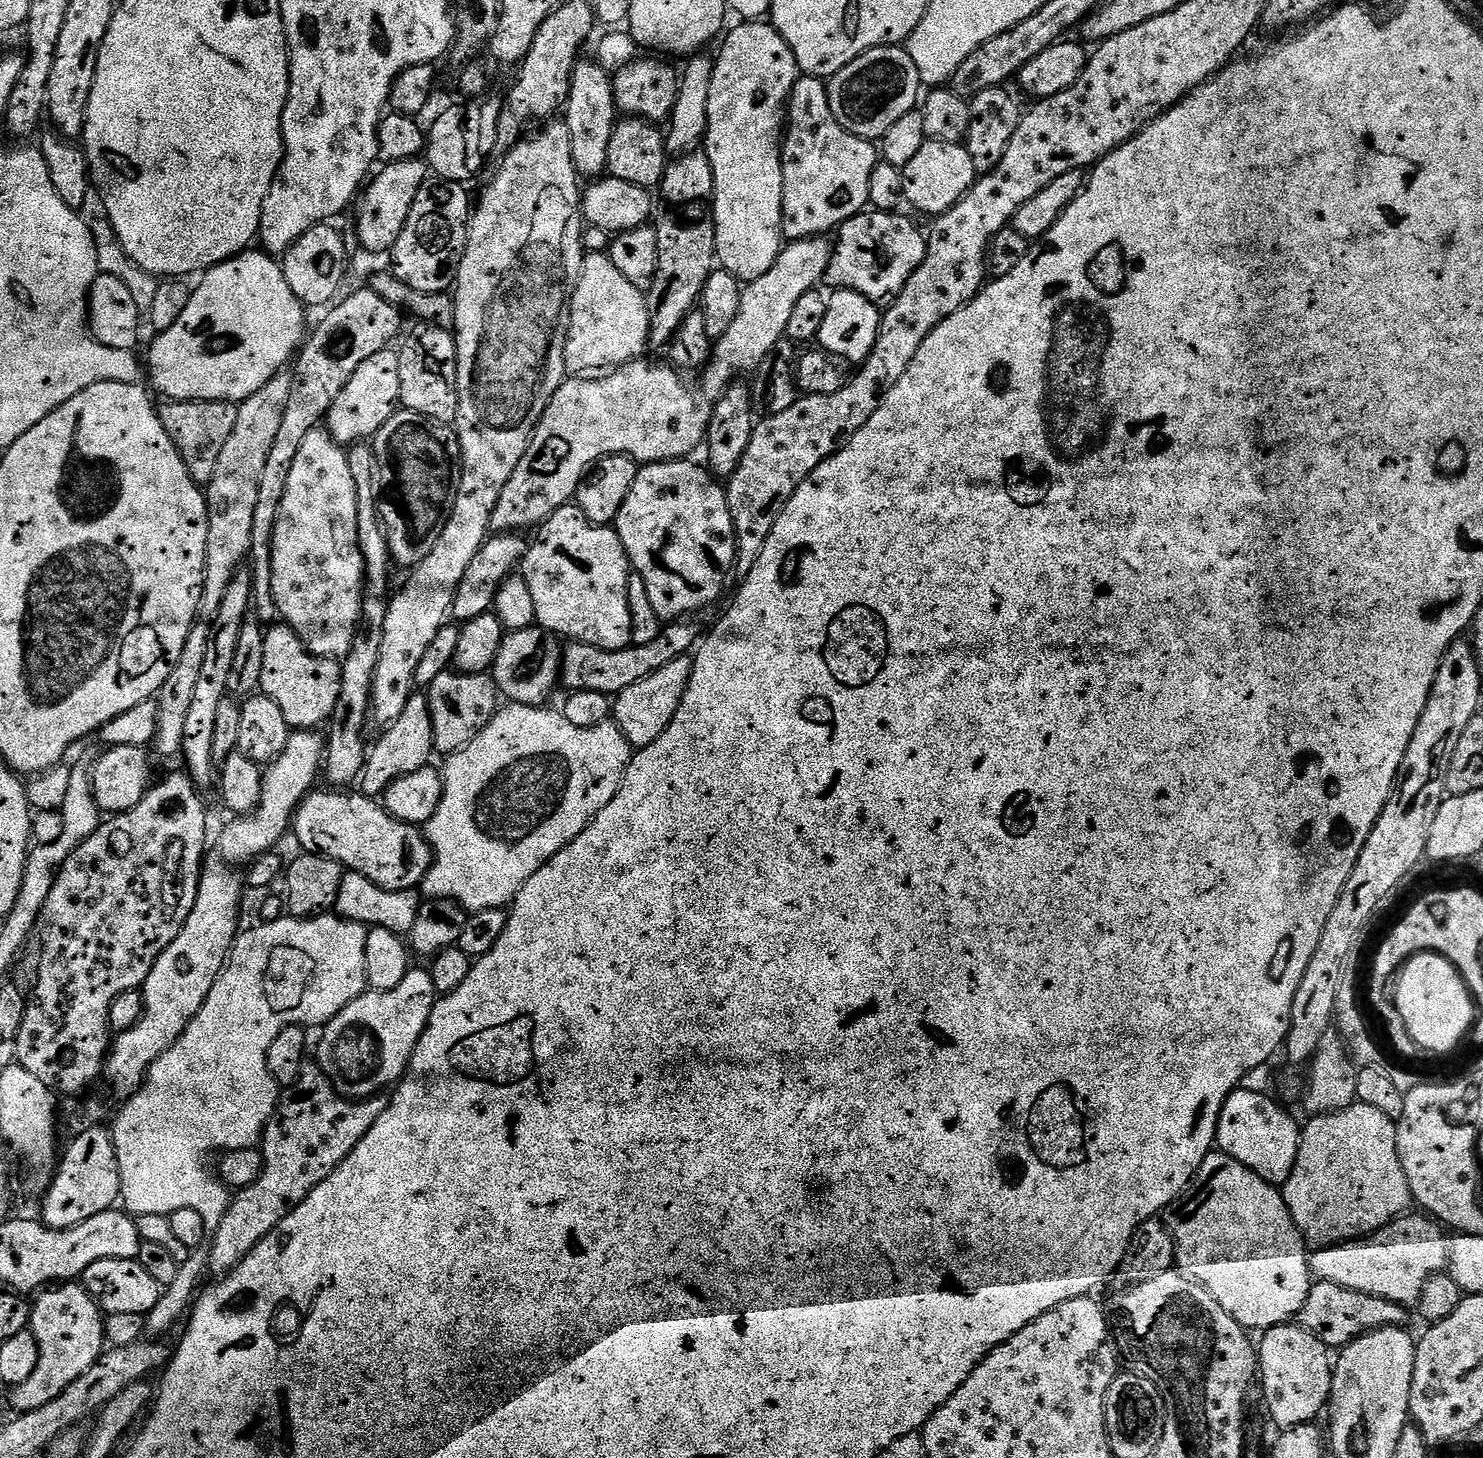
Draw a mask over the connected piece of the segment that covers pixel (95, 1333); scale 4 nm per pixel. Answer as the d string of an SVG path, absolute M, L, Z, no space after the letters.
M64 1282L41 1291L35 1297L30 1331L40 1350L38 1370L34 1370L26 1382L11 1389L12 1404L17 1413L38 1410L38 1406L46 1406L46 1402L54 1402L70 1382L78 1382L90 1366L99 1362L106 1351L105 1319L95 1297L80 1282Z

